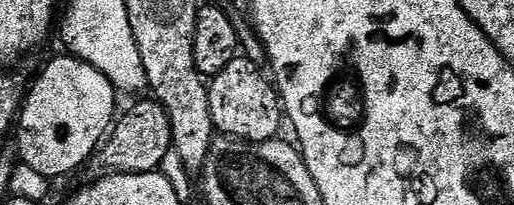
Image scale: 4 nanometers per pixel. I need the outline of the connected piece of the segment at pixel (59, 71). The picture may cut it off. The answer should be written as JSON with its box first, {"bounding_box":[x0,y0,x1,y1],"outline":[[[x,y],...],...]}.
{"bounding_box":[16,56,116,179],"outline":[[[65,56],[47,63],[38,82],[29,86],[16,118],[17,156],[21,164],[51,179],[66,177],[81,165],[83,168],[116,120],[116,90],[112,82],[78,57]]]}

